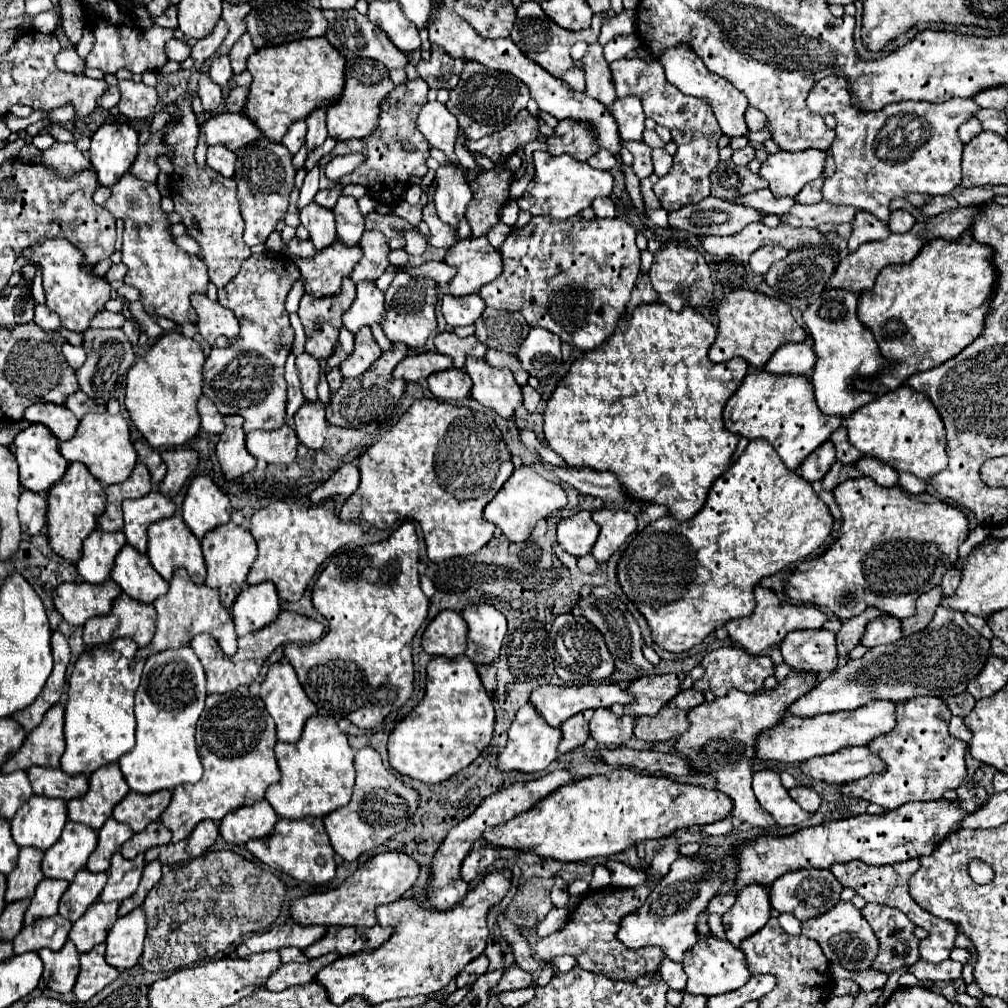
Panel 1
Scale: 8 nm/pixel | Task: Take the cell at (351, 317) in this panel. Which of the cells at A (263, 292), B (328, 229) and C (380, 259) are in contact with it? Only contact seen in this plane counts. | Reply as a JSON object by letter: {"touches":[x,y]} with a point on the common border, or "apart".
{"A":"apart","B":"apart","C":{"touches":[365,281]}}

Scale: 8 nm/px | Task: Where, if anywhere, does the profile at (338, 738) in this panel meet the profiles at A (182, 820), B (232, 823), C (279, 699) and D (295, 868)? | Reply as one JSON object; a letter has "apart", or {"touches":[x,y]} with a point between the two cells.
{"A":{"touches":[277,766]},"B":{"touches":[272,807]},"C":{"touches":[301,731]},"D":{"touches":[301,818]}}

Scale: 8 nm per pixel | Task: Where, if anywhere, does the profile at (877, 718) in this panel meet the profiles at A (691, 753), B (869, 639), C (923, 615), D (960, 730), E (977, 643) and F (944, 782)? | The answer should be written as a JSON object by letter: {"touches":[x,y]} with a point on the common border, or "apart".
{"A":{"touches":[761,733]},"B":"apart","C":"apart","D":"apart","E":{"touches":[842,710]},"F":{"touches":[890,730]}}

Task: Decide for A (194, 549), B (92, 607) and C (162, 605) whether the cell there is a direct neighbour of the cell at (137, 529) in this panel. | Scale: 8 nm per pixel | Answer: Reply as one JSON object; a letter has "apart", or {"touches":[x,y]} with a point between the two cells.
{"A":{"touches":[154,522]},"B":"apart","C":"apart"}

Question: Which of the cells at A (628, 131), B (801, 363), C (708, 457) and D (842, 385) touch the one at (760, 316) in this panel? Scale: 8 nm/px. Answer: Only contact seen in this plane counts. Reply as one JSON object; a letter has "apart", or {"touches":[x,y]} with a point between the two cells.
{"A":"apart","B":{"touches":[780,346]},"C":{"touches":[726,360]},"D":{"touches":[806,332]}}

